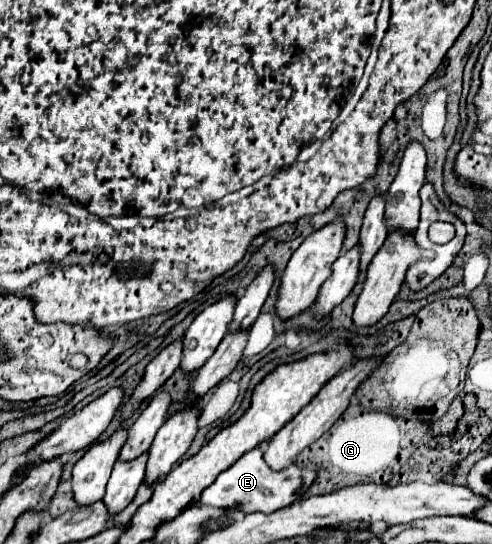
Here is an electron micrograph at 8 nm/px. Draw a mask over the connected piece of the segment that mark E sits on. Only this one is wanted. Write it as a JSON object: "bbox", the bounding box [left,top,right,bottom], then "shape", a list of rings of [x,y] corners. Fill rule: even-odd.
{"bbox":[196,448,316,514],"shape":[[[254,448],[254,450],[246,452],[240,460],[236,460],[236,464],[232,464],[228,470],[224,470],[214,480],[214,484],[210,484],[202,492],[196,506],[204,504],[204,506],[214,506],[214,508],[230,508],[230,506],[240,506],[242,504],[244,514],[250,514],[250,512],[270,514],[278,508],[286,508],[292,502],[296,502],[300,498],[300,494],[306,490],[306,486],[312,484],[314,476],[316,476],[314,472],[302,470],[296,464],[288,466],[286,470],[274,472],[266,466],[266,462],[260,454],[260,448]]]}

